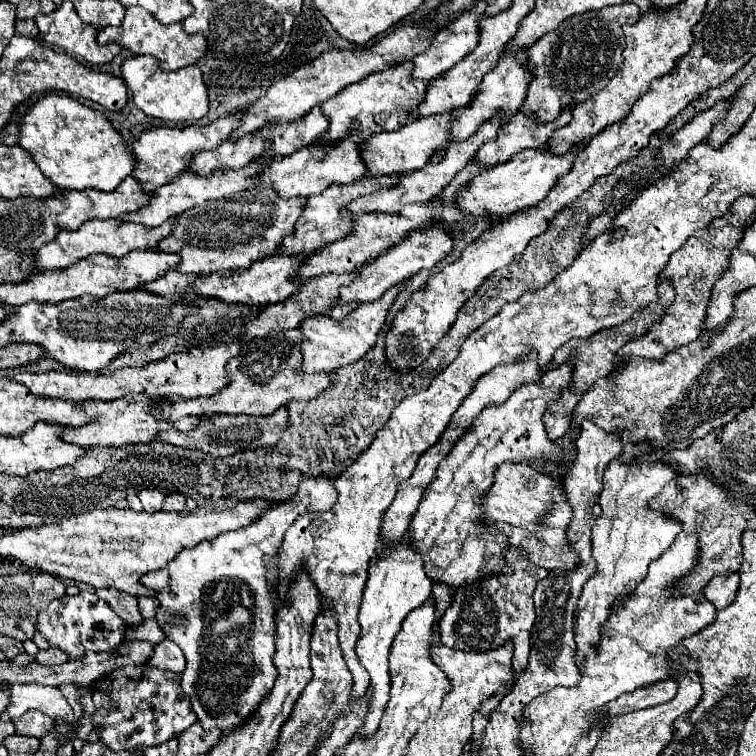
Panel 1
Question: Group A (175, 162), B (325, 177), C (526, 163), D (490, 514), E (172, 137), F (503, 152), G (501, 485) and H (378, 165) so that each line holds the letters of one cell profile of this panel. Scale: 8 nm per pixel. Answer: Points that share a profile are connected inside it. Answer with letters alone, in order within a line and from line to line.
A E
B
C
D G
F
H

